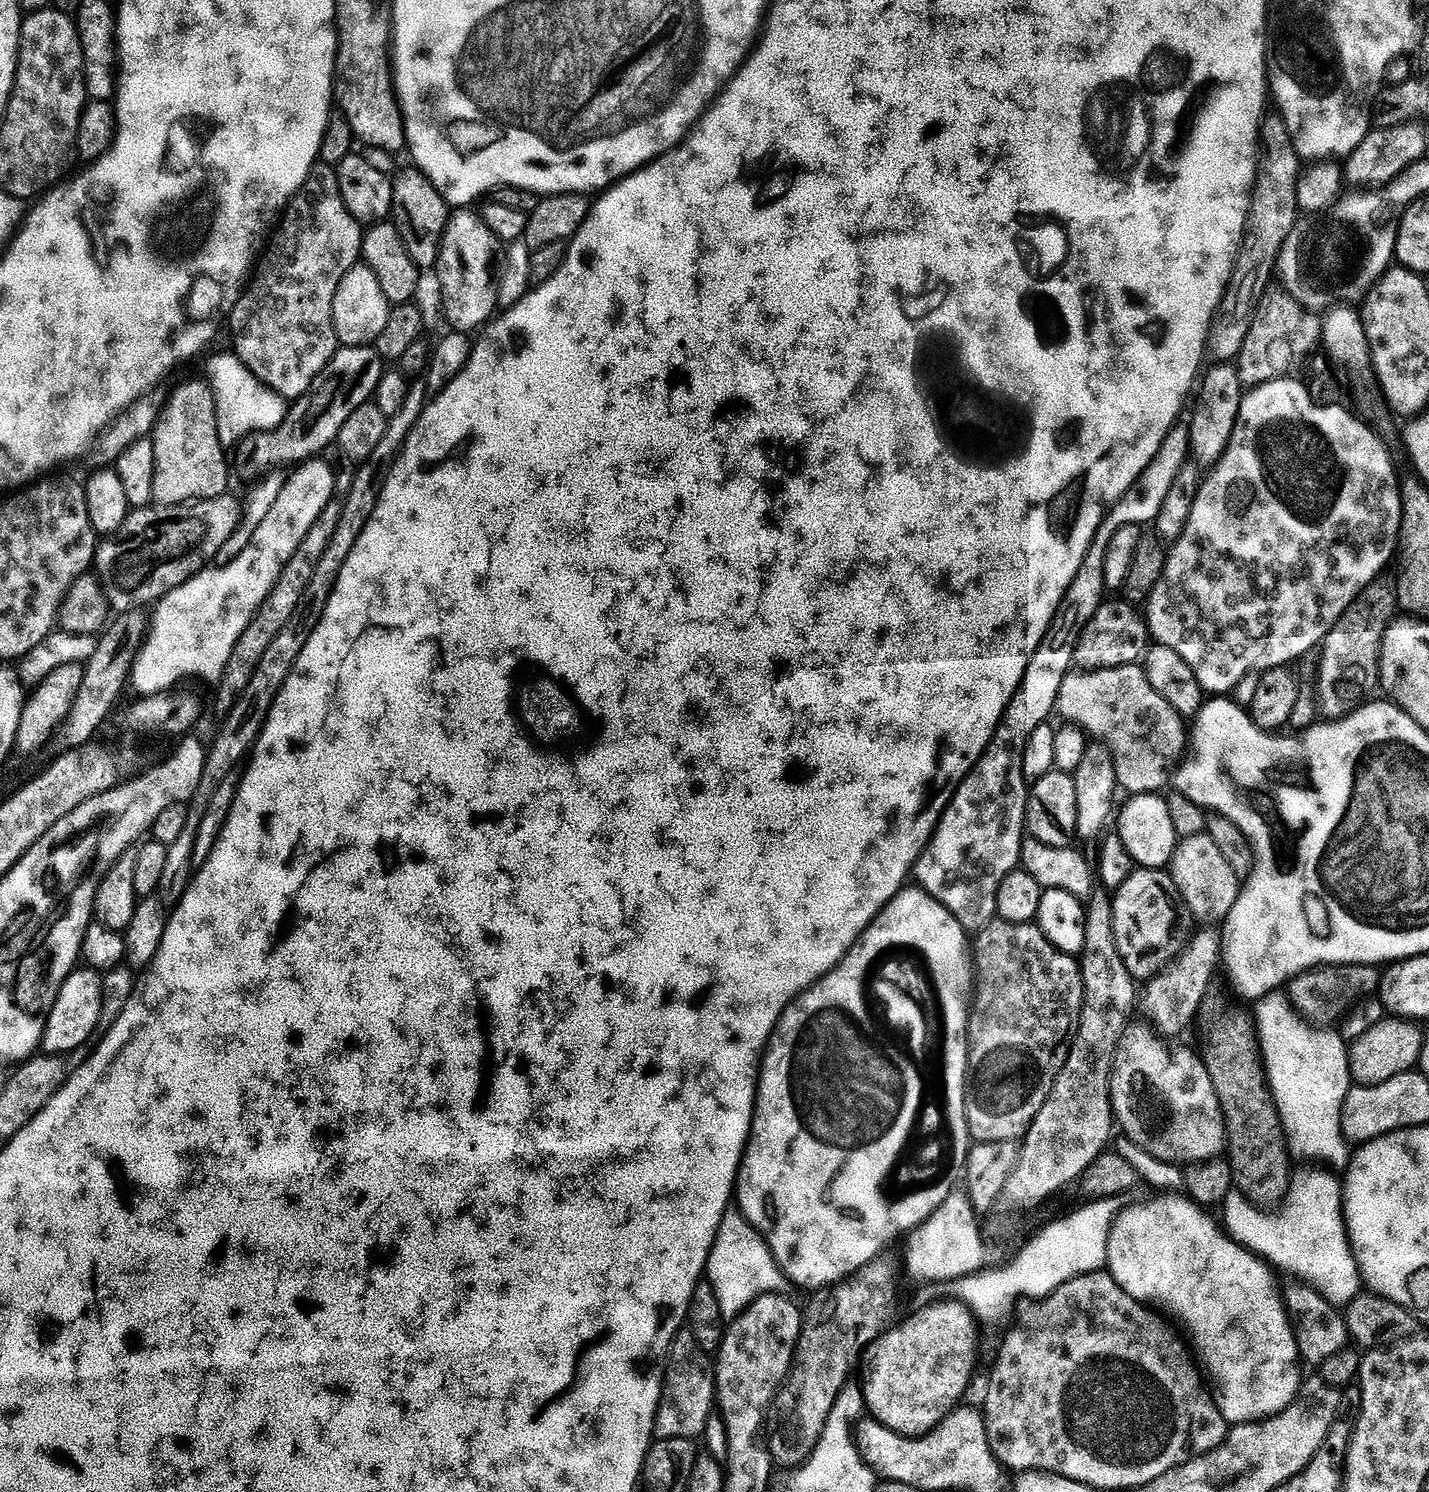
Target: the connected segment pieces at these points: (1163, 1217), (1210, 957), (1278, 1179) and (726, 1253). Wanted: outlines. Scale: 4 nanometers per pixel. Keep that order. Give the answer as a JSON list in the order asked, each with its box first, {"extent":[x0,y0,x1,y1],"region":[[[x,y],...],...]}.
[{"extent":[1107,1194,1302,1425],"region":[[[1160,1194],[1157,1200],[1124,1208],[1117,1215],[1109,1234],[1107,1271],[1126,1294],[1143,1304],[1159,1306],[1169,1317],[1177,1316],[1184,1323],[1183,1331],[1192,1335],[1190,1344],[1199,1363],[1206,1372],[1208,1367],[1207,1375],[1210,1380],[1212,1375],[1214,1388],[1216,1383],[1220,1412],[1229,1425],[1254,1424],[1277,1416],[1287,1410],[1302,1392],[1302,1359],[1296,1343],[1297,1329],[1290,1319],[1282,1288],[1276,1285],[1273,1269],[1261,1257],[1236,1243],[1195,1200],[1178,1195]]]},{"extent":[1142,929,1223,1036],"region":[[[1219,929],[1202,930],[1185,947],[1176,963],[1165,969],[1159,976],[1152,977],[1145,985],[1146,994],[1142,1002],[1146,1004],[1157,1026],[1166,1034],[1174,1036],[1184,1031],[1195,1021],[1199,1006],[1208,990],[1212,976],[1222,958],[1223,935]]]},{"extent":[1199,1008,1290,1207],"region":[[[1224,1008],[1221,1012],[1208,1012],[1199,1017],[1200,1040],[1204,1043],[1202,1059],[1214,1082],[1214,1094],[1222,1106],[1224,1125],[1228,1135],[1226,1156],[1234,1173],[1235,1185],[1252,1203],[1264,1207],[1273,1207],[1287,1193],[1290,1182],[1288,1160],[1290,1153],[1284,1135],[1284,1123],[1276,1108],[1276,1099],[1272,1097],[1272,1088],[1268,1084],[1268,1073],[1264,1070],[1264,1055],[1260,1053],[1260,1035],[1256,1033],[1256,1021],[1253,1013],[1244,1008]]]},{"extent":[706,1210,786,1318],"region":[[[736,1210],[725,1212],[722,1218],[714,1246],[708,1253],[706,1280],[718,1298],[720,1313],[726,1318],[739,1316],[760,1296],[779,1293],[786,1284],[786,1277],[764,1237]]]}]

